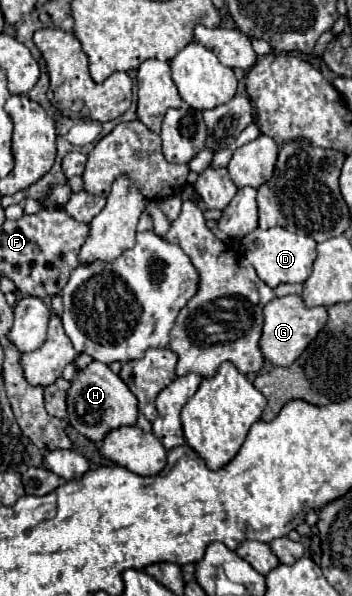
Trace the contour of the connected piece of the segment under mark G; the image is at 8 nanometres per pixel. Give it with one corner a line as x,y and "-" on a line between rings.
283,296
283,298
273,298
265,308
263,308
263,332
259,340
261,354
267,362
273,366
291,366
301,352
309,346
309,342
319,334
323,324
327,322
327,308
325,306
315,306
307,308
301,300
301,296

